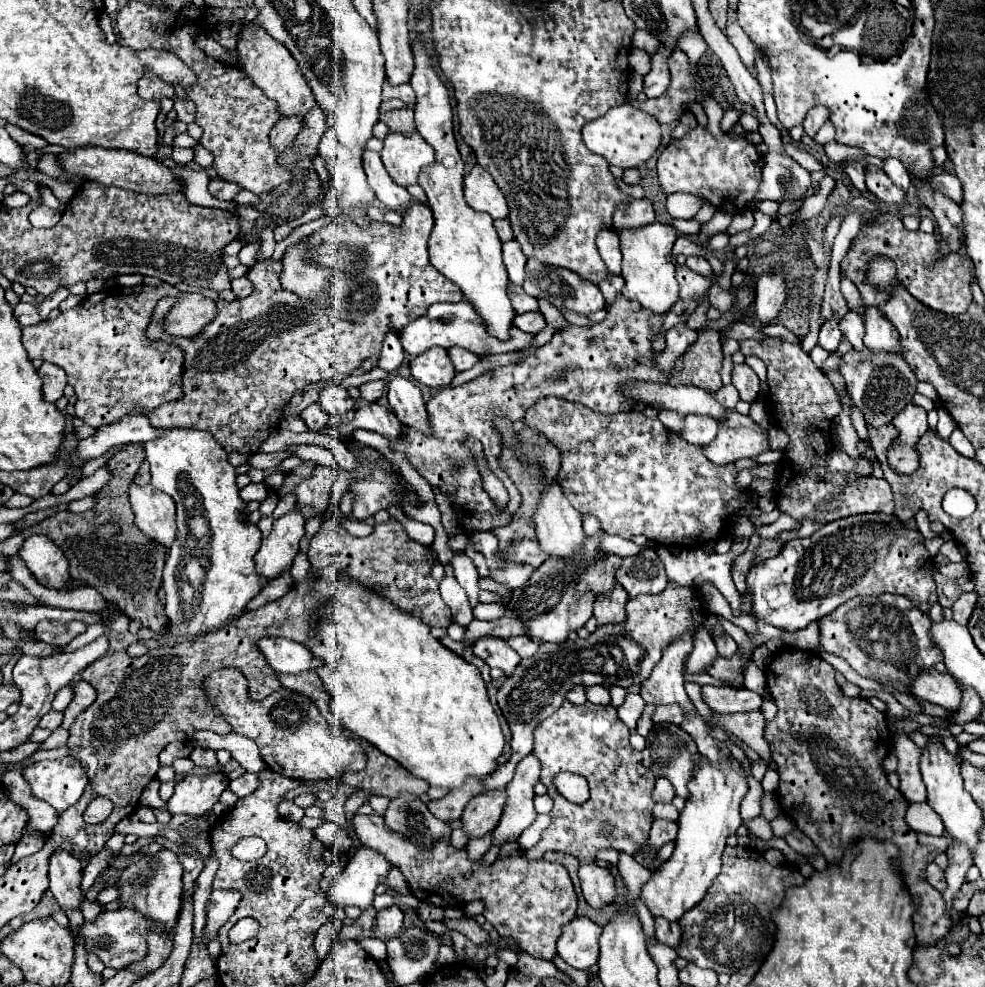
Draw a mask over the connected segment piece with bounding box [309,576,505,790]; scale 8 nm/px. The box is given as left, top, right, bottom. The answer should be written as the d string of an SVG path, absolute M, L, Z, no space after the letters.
M339 578L337 586L335 586L335 598L333 602L325 608L325 612L321 614L321 630L319 634L313 636L313 642L309 642L309 648L311 652L315 652L323 664L321 668L317 670L319 678L323 680L325 688L329 690L335 706L337 706L337 712L339 712L339 718L343 722L343 726L353 732L355 736L371 742L375 748L379 748L383 754L387 754L389 758L397 760L401 766L405 766L405 770L409 770L415 778L423 778L429 786L441 786L441 788L447 788L447 790L453 790L457 786L463 786L467 782L469 776L477 778L477 780L485 780L485 776L493 774L497 770L497 758L501 756L503 752L503 746L505 746L505 736L501 732L501 724L499 724L499 718L489 702L489 696L487 696L487 686L481 678L481 672L465 662L461 656L457 656L455 652L451 652L449 648L445 648L437 638L433 638L429 634L429 628L419 620L419 618L413 618L401 610L397 610L391 602L387 602L385 598L381 598L379 594L373 594L371 590L363 588L361 584L357 584L355 580L351 578Z

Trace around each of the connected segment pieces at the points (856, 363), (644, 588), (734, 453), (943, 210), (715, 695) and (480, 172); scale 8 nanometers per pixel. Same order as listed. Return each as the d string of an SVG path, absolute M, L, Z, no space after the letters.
M851 350L845 356L843 378L853 404L863 412L865 424L879 428L881 424L891 424L897 412L901 412L915 394L915 374L909 370L907 362L895 354L879 354L871 350Z
M653 548L625 558L615 576L631 598L639 594L659 594L667 588L665 568L661 566L661 560Z
M733 410L719 424L717 438L709 446L703 446L703 448L705 448L705 456L711 462L715 462L715 464L729 464L729 462L737 462L739 458L755 458L755 456L771 450L771 444L769 444L769 432L765 428L755 424L749 416L741 416L739 412Z
M919 188L917 190L921 202L931 208L937 224L939 224L939 232L941 232L941 250L945 254L949 252L957 252L963 244L963 234L961 234L961 208L957 202L953 202L951 198L933 192L929 188Z
M701 686L703 702L715 710L717 714L733 714L733 712L751 712L761 708L761 696L747 688L737 690L729 686Z
M475 166L463 180L465 202L479 212L487 212L493 220L507 218L507 202L499 186L493 182L491 174L481 166Z

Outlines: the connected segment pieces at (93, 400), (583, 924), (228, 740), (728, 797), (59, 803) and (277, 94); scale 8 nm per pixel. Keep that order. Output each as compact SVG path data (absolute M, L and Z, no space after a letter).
M161 284L159 288L151 286L135 286L135 288L121 288L117 290L103 290L97 294L85 296L75 308L61 312L55 320L43 320L37 326L23 328L23 346L29 354L29 360L45 360L57 364L67 374L67 384L73 386L77 402L75 402L75 416L89 426L103 426L117 422L121 416L131 412L143 412L171 402L181 396L181 374L183 374L183 352L175 346L151 342L147 336L141 334L141 318L151 318L151 310L157 300L165 296L177 294L177 288L169 284Z
M573 918L557 940L559 956L577 970L587 970L599 960L599 936L603 928L589 918Z
M195 731L192 739L197 743L205 742L206 748L215 751L229 750L246 772L257 773L266 767L253 740L234 732L228 735L219 735L210 731Z
M701 758L701 764L697 764L697 770L693 774L693 780L689 782L689 792L691 798L685 806L685 810L679 816L679 834L677 834L677 846L673 856L657 870L657 874L651 874L649 882L643 886L641 896L645 904L649 906L653 916L665 916L667 920L679 920L687 910L691 910L697 902L703 900L707 894L707 888L711 886L713 878L721 870L721 854L725 850L725 840L727 836L735 834L737 828L741 826L739 818L739 804L743 796L747 794L747 780L743 772L739 770L737 762L719 762L713 764L705 758Z
M71 756L63 760L37 762L29 766L23 776L31 784L31 792L37 798L47 800L57 812L73 806L87 786L87 776L81 764Z
M241 30L237 52L239 52L239 66L245 72L245 76L253 82L253 86L263 90L267 98L277 102L277 112L281 118L291 118L291 116L305 118L305 114L309 114L309 110L317 106L311 88L305 84L305 78L299 74L297 62L293 62L289 50L281 42L271 38L265 30L257 32Z

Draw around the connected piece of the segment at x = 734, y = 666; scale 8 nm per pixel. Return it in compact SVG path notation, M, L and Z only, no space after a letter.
M737 654L737 656L733 656L731 660L719 656L707 672L709 672L711 676L715 676L715 678L729 680L729 682L733 682L733 684L741 684L741 682L743 682L741 670L743 670L743 658L741 658L741 654Z

